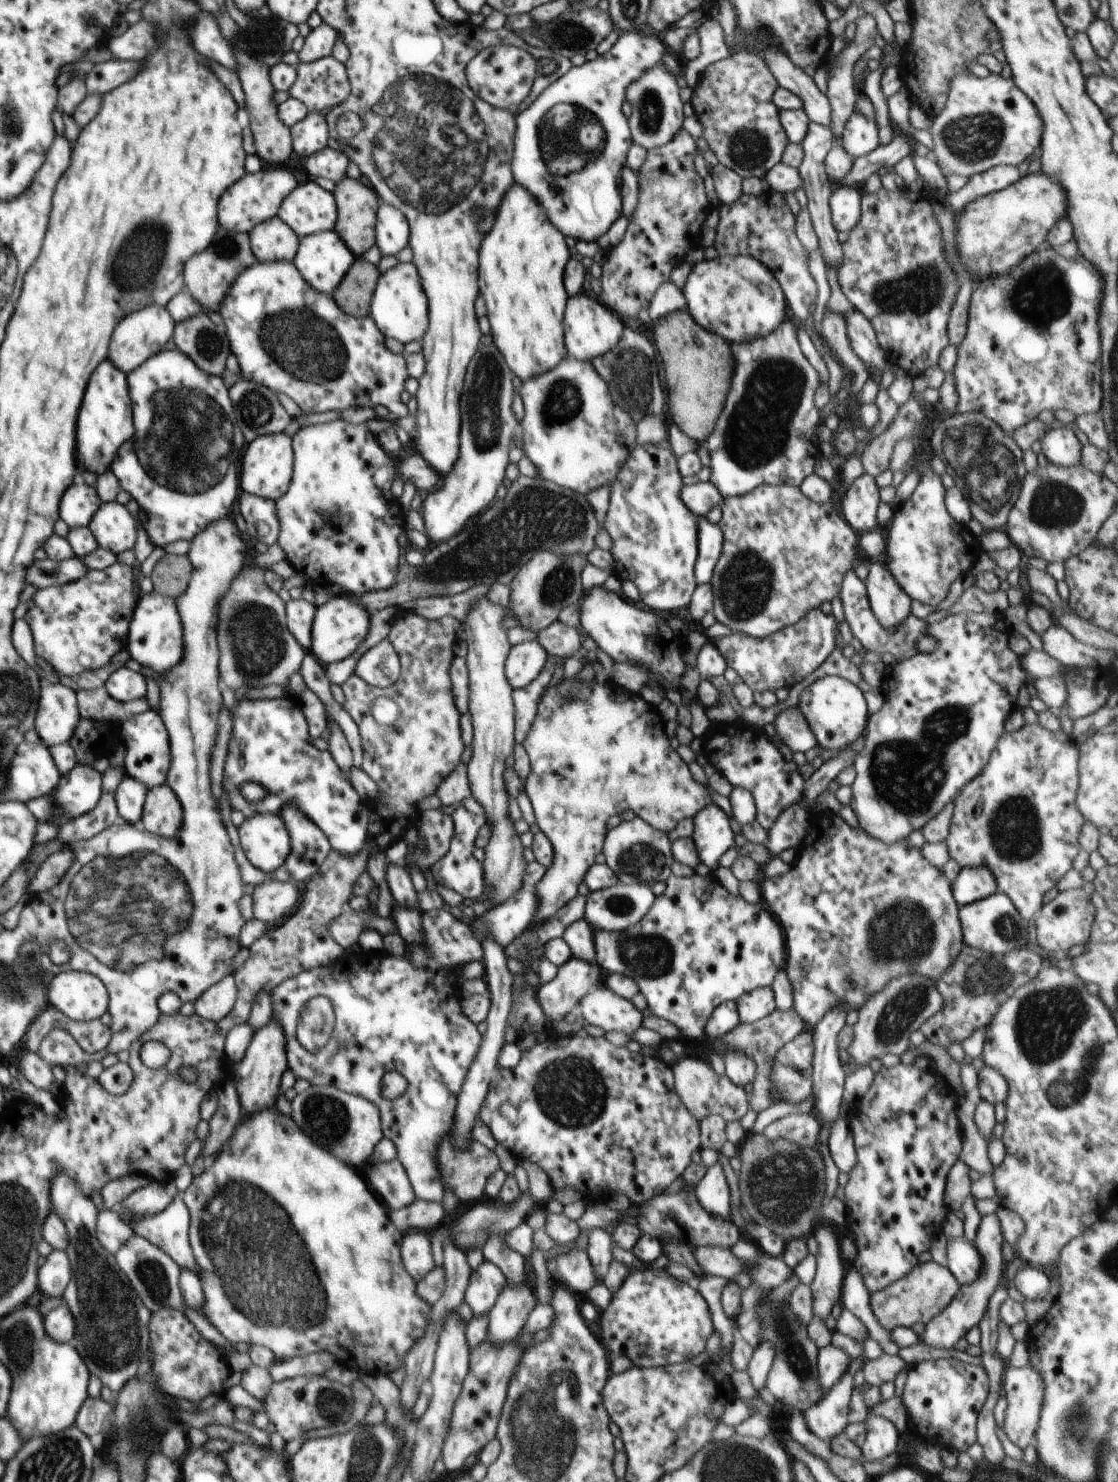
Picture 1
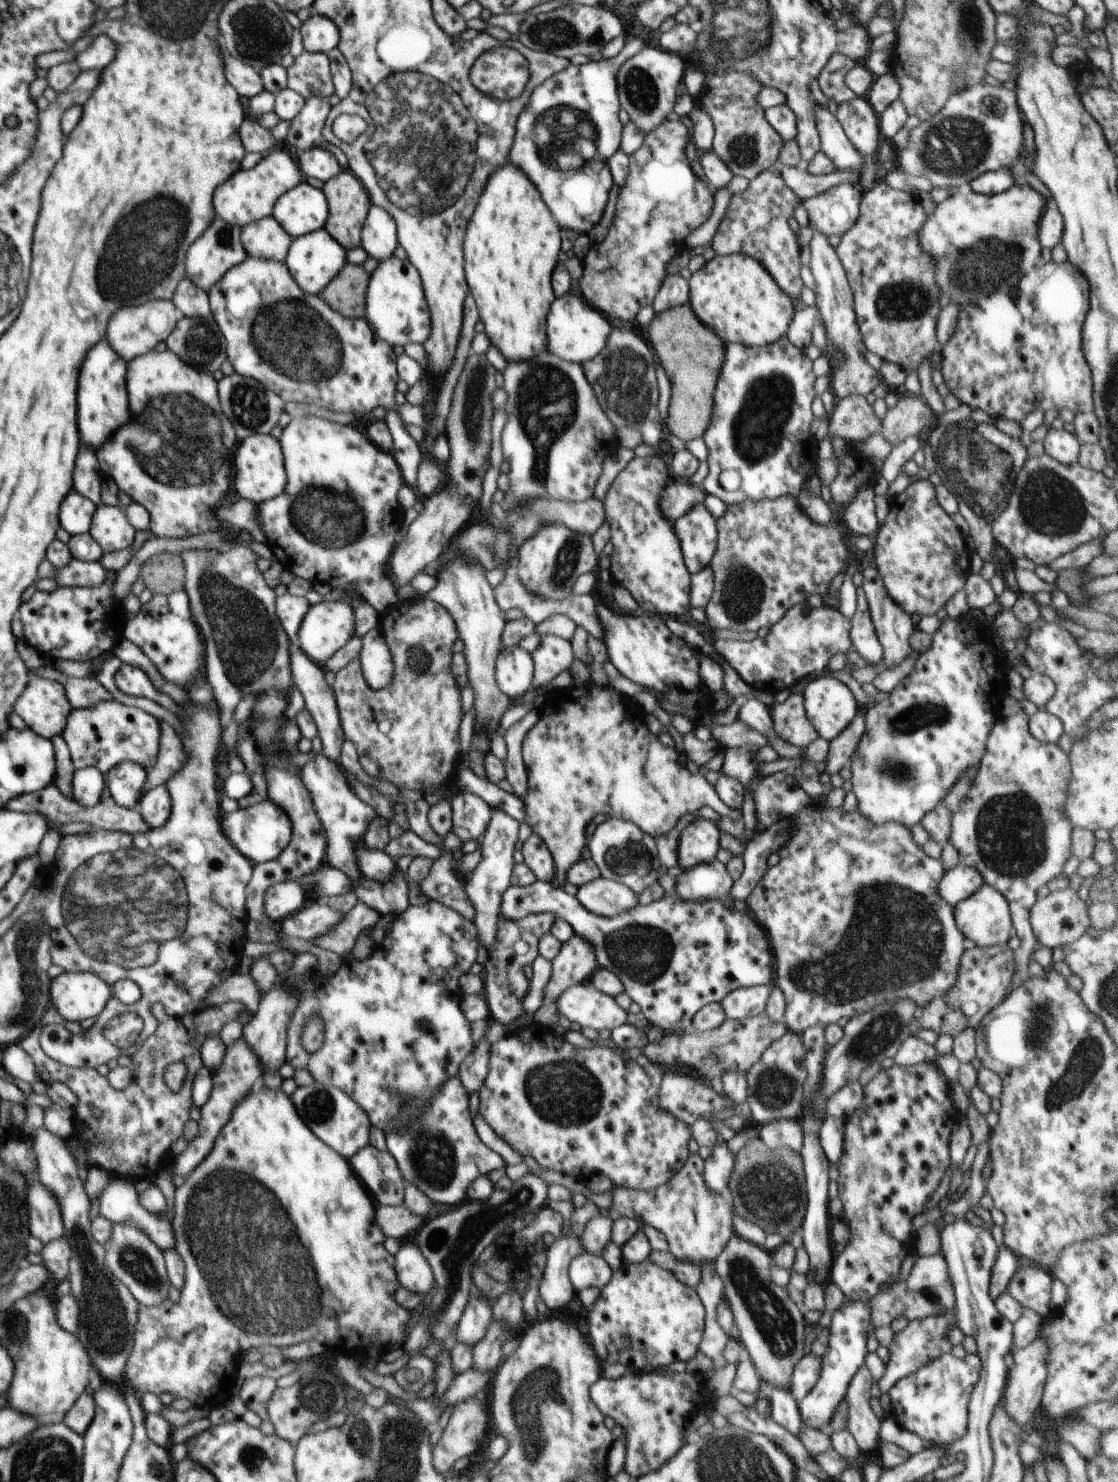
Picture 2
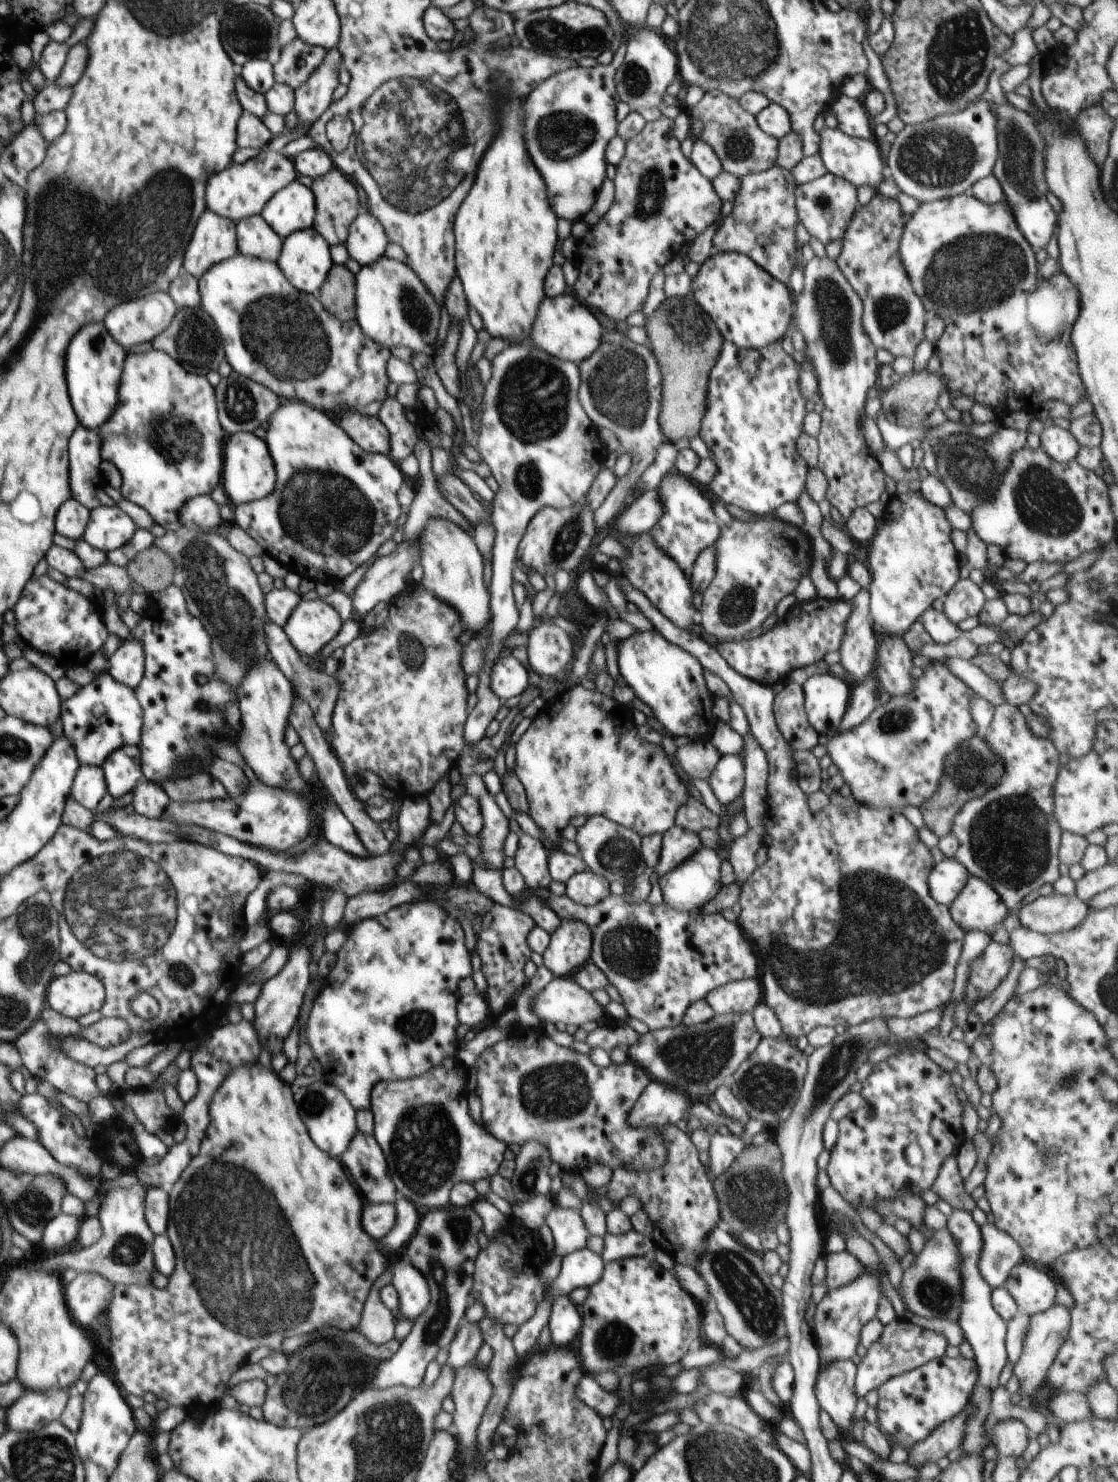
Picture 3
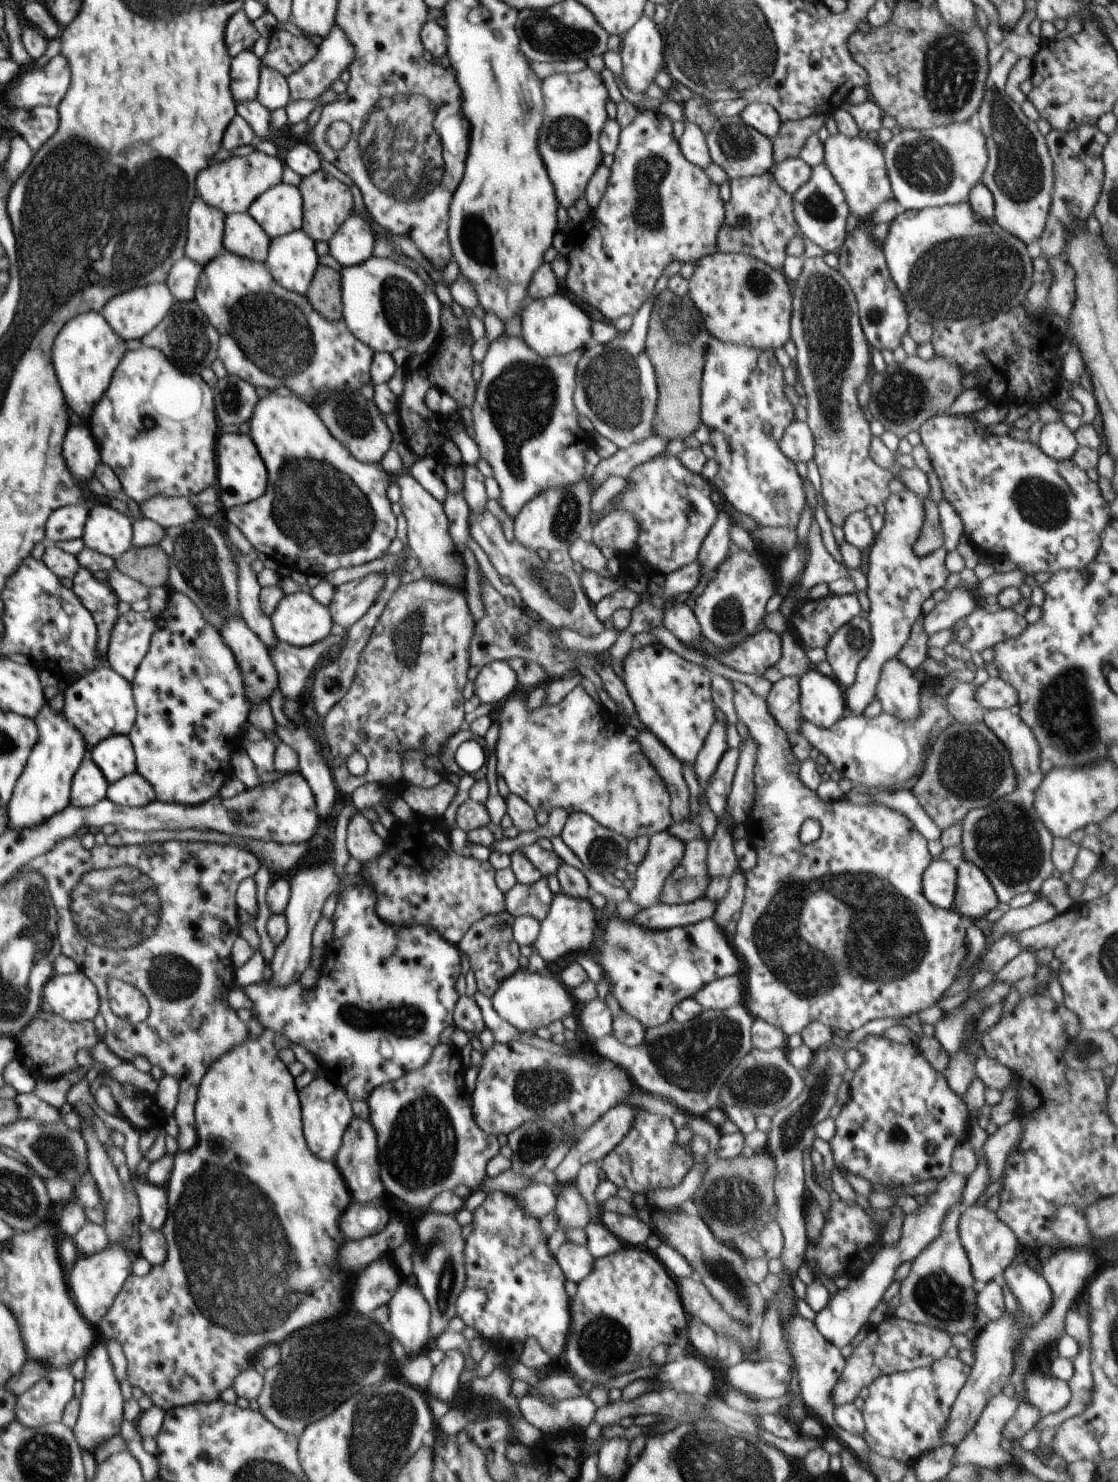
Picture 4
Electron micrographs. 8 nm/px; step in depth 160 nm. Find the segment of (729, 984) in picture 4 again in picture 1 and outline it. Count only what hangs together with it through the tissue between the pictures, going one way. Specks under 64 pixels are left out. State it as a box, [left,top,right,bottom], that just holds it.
[736,987,777,1023]

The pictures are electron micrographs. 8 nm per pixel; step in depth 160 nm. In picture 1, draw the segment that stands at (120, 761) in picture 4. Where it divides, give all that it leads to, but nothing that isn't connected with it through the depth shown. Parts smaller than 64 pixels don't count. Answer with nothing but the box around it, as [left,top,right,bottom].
[115,774,149,825]

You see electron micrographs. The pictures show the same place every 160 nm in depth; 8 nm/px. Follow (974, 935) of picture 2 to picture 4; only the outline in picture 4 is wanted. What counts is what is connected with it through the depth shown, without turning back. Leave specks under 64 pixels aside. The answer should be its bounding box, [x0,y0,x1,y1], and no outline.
[953,860,999,918]

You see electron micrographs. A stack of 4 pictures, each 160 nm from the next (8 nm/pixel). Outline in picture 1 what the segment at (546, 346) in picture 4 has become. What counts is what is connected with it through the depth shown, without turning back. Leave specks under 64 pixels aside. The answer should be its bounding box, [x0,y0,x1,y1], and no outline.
[563,293,625,361]

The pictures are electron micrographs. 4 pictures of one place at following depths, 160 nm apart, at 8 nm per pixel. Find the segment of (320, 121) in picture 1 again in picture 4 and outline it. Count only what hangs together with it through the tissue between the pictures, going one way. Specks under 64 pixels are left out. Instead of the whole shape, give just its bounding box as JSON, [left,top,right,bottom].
[287,24,354,100]

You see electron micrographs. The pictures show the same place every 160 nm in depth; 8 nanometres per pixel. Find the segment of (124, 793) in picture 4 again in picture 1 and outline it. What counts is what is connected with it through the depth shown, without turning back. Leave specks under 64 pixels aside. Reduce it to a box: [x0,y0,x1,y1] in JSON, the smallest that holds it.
[141,783,183,837]

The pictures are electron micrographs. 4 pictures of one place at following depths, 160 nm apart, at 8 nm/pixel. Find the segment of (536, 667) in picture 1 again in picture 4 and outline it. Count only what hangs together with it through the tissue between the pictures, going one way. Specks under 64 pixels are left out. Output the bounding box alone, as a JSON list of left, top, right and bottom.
[474,661,520,707]

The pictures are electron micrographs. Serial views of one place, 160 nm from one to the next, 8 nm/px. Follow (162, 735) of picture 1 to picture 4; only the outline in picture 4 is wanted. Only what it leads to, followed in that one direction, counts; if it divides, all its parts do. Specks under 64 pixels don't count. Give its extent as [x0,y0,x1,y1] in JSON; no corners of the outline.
[63,664,137,754]

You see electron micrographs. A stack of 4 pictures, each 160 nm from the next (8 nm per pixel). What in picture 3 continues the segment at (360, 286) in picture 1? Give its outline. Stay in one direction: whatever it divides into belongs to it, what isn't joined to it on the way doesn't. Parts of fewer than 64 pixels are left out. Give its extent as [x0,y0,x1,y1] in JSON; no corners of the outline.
[319,265,355,322]

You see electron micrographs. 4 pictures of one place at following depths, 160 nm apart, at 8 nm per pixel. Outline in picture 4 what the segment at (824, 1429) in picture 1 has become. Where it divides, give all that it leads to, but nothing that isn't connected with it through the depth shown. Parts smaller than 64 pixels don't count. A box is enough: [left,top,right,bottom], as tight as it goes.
[814,1172,967,1349]

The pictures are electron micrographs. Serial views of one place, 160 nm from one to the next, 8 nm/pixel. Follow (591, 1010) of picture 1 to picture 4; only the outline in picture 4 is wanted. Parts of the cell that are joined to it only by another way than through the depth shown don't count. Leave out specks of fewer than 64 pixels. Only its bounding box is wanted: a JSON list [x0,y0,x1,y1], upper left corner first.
[490,968,580,1032]

